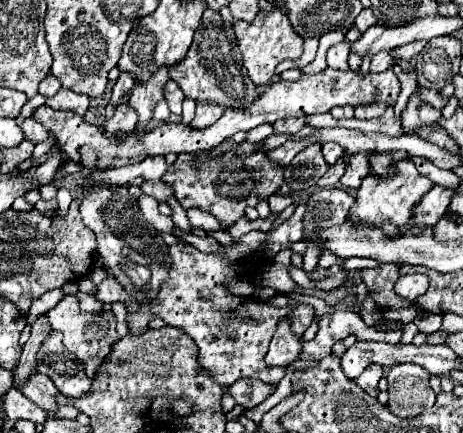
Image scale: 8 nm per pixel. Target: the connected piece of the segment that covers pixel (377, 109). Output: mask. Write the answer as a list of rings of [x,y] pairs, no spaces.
[[[384,101],[376,103],[376,105],[358,105],[356,107],[356,119],[372,119],[372,117],[380,117],[386,111],[388,105],[384,105]]]

